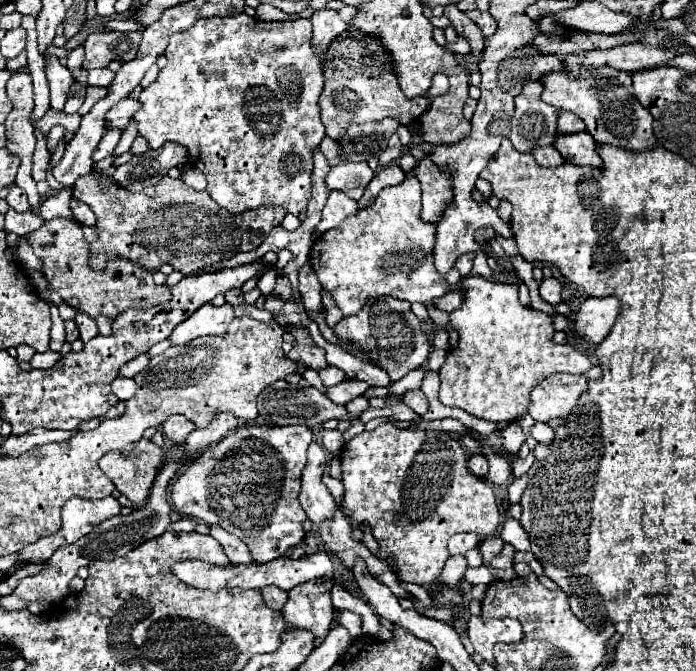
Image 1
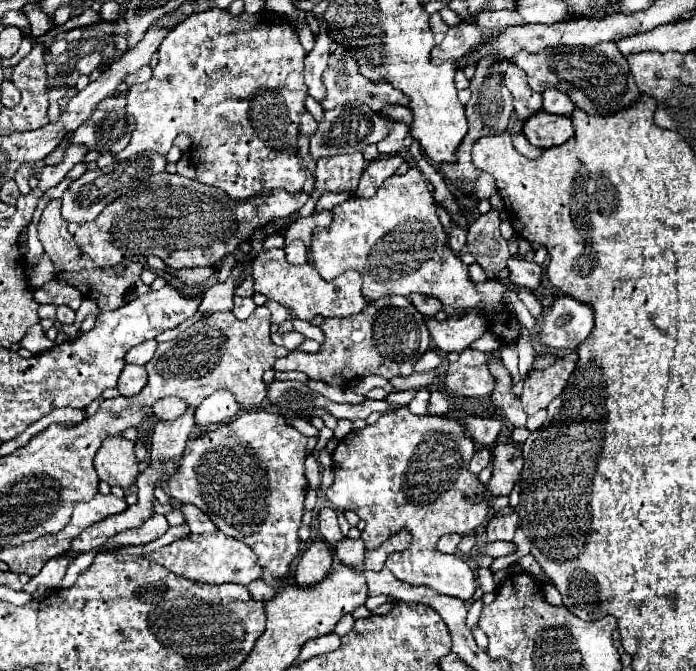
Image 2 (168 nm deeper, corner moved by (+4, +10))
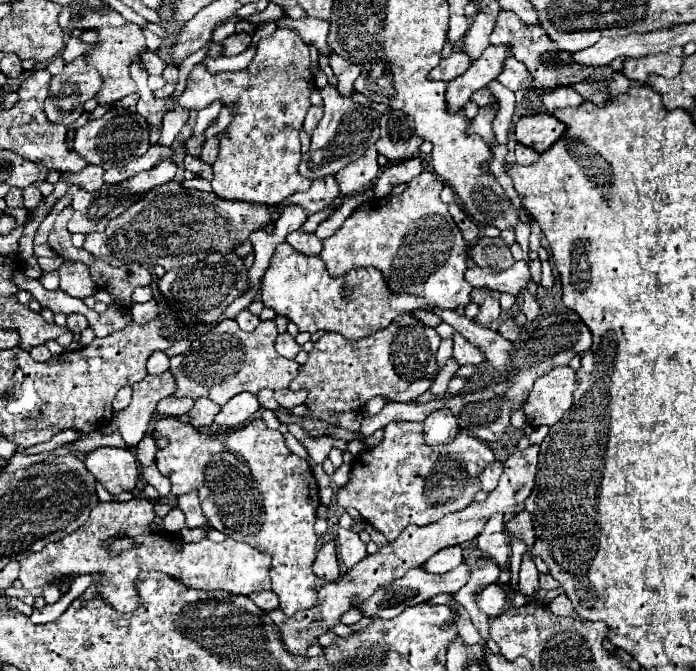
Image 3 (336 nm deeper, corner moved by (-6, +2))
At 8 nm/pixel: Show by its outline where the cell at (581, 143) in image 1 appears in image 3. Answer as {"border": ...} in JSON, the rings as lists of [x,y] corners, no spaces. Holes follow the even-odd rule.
{"border":[[[552,114],[522,116],[514,128],[516,140],[540,154],[546,152],[562,136],[562,132],[566,132],[566,126]]]}

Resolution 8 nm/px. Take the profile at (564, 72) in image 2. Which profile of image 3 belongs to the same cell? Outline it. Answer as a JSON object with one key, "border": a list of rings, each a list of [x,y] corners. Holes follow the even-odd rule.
{"border":[[[502,10],[498,20],[496,20],[496,28],[490,34],[490,42],[492,44],[512,44],[512,54],[516,60],[524,62],[526,68],[530,70],[532,78],[534,78],[534,88],[542,90],[542,92],[554,92],[560,86],[570,86],[574,88],[584,100],[592,102],[594,106],[604,106],[608,104],[612,98],[626,94],[628,88],[634,84],[630,78],[626,78],[620,70],[612,70],[610,64],[606,66],[588,66],[584,68],[582,64],[578,64],[572,58],[572,52],[568,50],[558,50],[554,40],[548,38],[548,34],[544,32],[544,28],[540,26],[532,26],[532,24],[524,24],[516,14]]]}

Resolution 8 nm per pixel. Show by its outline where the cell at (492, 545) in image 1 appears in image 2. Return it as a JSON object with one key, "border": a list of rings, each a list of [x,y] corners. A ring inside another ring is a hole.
{"border":[[[512,512],[508,516],[490,518],[490,522],[486,524],[486,538],[488,538],[488,542],[494,542],[494,540],[512,542],[516,530],[518,530],[518,514]]]}

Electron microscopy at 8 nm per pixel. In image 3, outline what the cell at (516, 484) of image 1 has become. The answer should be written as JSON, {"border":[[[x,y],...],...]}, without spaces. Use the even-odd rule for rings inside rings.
{"border":[[[496,514],[492,516],[484,530],[476,536],[476,548],[480,550],[482,556],[486,558],[492,558],[502,570],[508,568],[508,558],[510,558],[510,542],[504,534],[504,520],[502,520],[502,514]]]}

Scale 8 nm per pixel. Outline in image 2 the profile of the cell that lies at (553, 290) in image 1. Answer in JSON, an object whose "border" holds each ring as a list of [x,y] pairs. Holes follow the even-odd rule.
{"border":[[[510,258],[506,268],[510,270],[508,282],[512,282],[512,284],[516,284],[516,286],[526,286],[526,288],[530,288],[530,290],[540,288],[542,270],[540,270],[540,266],[538,266],[536,262],[532,262],[532,260]]]}

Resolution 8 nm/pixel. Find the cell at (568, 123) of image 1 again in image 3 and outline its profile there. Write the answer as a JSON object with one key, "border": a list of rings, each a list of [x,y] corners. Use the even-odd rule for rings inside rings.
{"border":[[[556,88],[556,92],[544,94],[542,102],[544,102],[544,106],[546,106],[548,112],[554,112],[554,110],[562,110],[562,108],[576,108],[584,100],[572,88]]]}

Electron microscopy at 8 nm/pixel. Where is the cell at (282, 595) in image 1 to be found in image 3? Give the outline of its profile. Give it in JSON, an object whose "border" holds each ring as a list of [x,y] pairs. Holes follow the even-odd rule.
{"border":[[[262,590],[262,592],[254,592],[250,594],[250,598],[256,602],[256,606],[260,606],[264,612],[270,612],[274,608],[278,608],[278,596],[272,590]]]}

